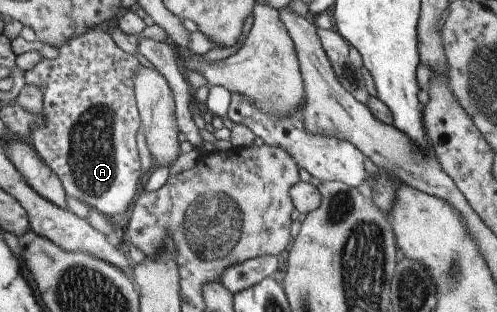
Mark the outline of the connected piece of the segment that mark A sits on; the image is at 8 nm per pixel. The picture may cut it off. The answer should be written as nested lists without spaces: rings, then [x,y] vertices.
[[[100,27],[72,36],[57,49],[56,58],[42,58],[23,75],[26,84],[46,85],[44,122],[32,126],[30,144],[58,175],[67,196],[105,216],[123,218],[142,178],[136,146],[136,134],[142,126],[134,78],[143,66],[132,50],[121,49]]]

